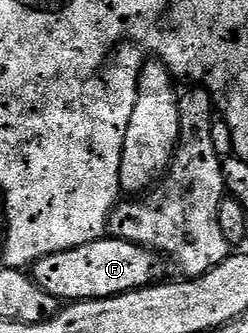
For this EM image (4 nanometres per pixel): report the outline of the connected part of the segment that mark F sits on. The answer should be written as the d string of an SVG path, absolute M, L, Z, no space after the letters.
M107 236L92 244L41 258L32 267L32 277L37 286L48 292L48 296L67 303L83 302L93 298L111 298L124 292L153 286L167 277L165 265L167 263L163 255L147 246Z

